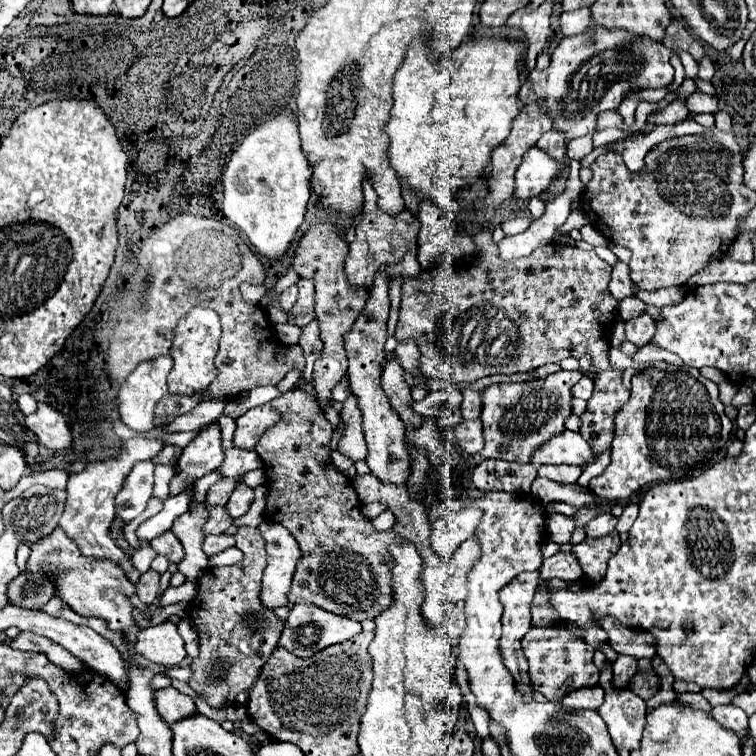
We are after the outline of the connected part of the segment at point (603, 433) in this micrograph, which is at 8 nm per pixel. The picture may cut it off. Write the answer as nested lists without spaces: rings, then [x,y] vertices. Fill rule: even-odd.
[[[486,227],[478,231],[474,237],[476,247],[480,249],[476,255],[466,259],[456,259],[448,269],[432,269],[422,271],[414,279],[406,279],[402,285],[402,301],[400,301],[400,319],[396,325],[396,339],[412,337],[420,347],[420,371],[428,379],[444,379],[450,383],[470,383],[486,375],[494,373],[518,373],[532,371],[542,363],[560,363],[566,357],[578,359],[582,353],[592,355],[592,369],[596,373],[594,379],[594,395],[588,399],[588,409],[582,415],[580,435],[592,445],[594,455],[606,451],[614,439],[614,419],[620,407],[628,401],[630,391],[622,385],[622,371],[612,369],[608,363],[608,331],[614,323],[614,315],[618,309],[618,301],[608,293],[608,281],[612,275],[612,267],[602,261],[594,251],[582,251],[578,247],[568,245],[544,245],[538,247],[532,255],[516,261],[504,261],[498,255],[498,245],[492,241],[492,229]],[[468,327],[484,327],[482,343],[472,351]]]

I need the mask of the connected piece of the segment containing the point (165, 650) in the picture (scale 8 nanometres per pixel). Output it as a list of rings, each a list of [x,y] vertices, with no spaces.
[[[170,621],[142,629],[138,633],[136,651],[142,653],[144,659],[164,667],[180,665],[186,659],[184,641],[178,633],[178,627]]]

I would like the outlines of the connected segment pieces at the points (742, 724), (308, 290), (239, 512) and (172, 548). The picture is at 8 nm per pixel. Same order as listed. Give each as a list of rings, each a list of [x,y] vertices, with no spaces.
[[[718,705],[712,709],[712,715],[728,729],[742,735],[746,731],[746,713],[736,705]]]
[[[300,279],[298,281],[298,301],[294,303],[290,315],[294,317],[294,323],[304,327],[314,319],[314,281],[312,279]]]
[[[240,483],[240,485],[234,489],[234,493],[230,495],[230,501],[228,501],[226,509],[228,509],[228,513],[230,513],[234,519],[238,519],[238,517],[242,517],[242,515],[248,513],[248,509],[250,509],[250,505],[252,505],[252,499],[254,499],[252,489],[250,489],[246,483]]]
[[[164,531],[158,537],[150,541],[152,549],[164,557],[168,557],[172,563],[180,563],[184,557],[184,551],[180,549],[180,539],[172,531]]]

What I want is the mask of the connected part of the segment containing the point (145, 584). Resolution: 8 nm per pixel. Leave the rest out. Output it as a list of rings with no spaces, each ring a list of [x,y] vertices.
[[[148,569],[142,573],[136,589],[138,589],[138,599],[142,603],[152,603],[158,597],[158,587],[160,587],[160,573],[154,569]]]

